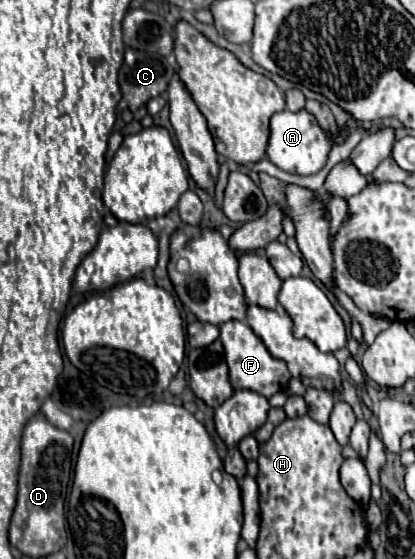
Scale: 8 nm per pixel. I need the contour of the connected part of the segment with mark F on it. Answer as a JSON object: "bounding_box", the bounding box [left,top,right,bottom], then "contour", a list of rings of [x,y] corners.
{"bounding_box":[220,321,290,397],"contour":[[[226,321],[220,327],[220,341],[226,351],[226,361],[230,367],[230,381],[234,389],[250,389],[264,397],[272,397],[278,391],[284,391],[290,381],[290,371],[284,361],[274,359],[262,339],[242,321]]]}

